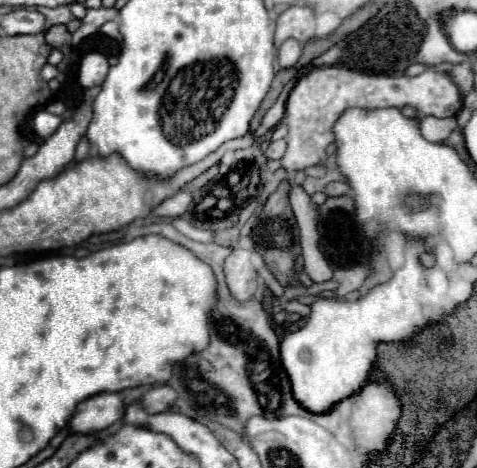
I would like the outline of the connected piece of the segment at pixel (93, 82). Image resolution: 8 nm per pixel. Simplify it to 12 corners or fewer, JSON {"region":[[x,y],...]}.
{"region":[[100,52],[80,60],[78,82],[82,88],[100,86],[108,60]]}

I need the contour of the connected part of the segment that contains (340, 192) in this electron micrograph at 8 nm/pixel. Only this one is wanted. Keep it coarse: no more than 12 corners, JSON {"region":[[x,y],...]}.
{"region":[[344,180],[330,182],[326,196],[350,194],[350,186]]}

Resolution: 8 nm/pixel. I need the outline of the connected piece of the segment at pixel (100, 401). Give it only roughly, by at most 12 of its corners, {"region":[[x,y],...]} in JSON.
{"region":[[96,394],[80,402],[70,428],[102,432],[122,416],[120,394]]}

